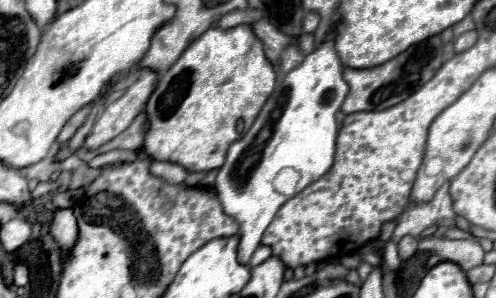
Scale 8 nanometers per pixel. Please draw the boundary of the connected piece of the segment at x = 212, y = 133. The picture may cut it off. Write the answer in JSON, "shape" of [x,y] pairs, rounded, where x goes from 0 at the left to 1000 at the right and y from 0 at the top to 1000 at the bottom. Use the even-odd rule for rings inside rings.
{"shape":[[[476,84],[468,97],[444,97],[444,91],[423,91],[411,117],[403,117],[395,138],[383,144],[383,158],[367,178],[367,191],[339,232],[323,252],[319,279],[315,279],[315,305],[302,319],[298,346],[294,346],[294,386],[302,399],[302,433],[290,446],[290,507],[298,520],[306,520],[315,540],[347,540],[347,547],[359,547],[367,560],[375,560],[379,574],[427,574],[435,560],[448,560],[452,547],[452,520],[460,507],[460,493],[484,466],[492,446],[480,446],[476,440],[476,413],[480,399],[492,399],[492,419],[496,433],[508,419],[508,399],[516,399],[516,386],[524,379],[524,359],[536,346],[540,319],[548,319],[548,292],[556,285],[556,245],[552,245],[552,225],[548,211],[536,198],[532,185],[532,158],[524,144],[524,131],[516,131],[512,104],[504,84]]]}

